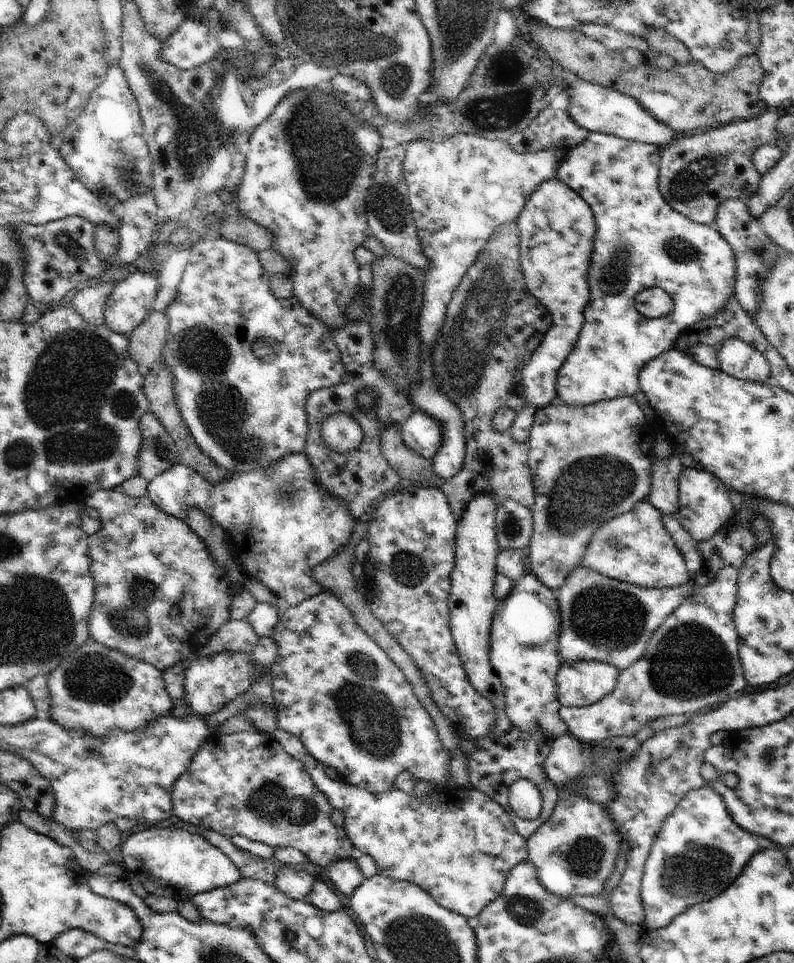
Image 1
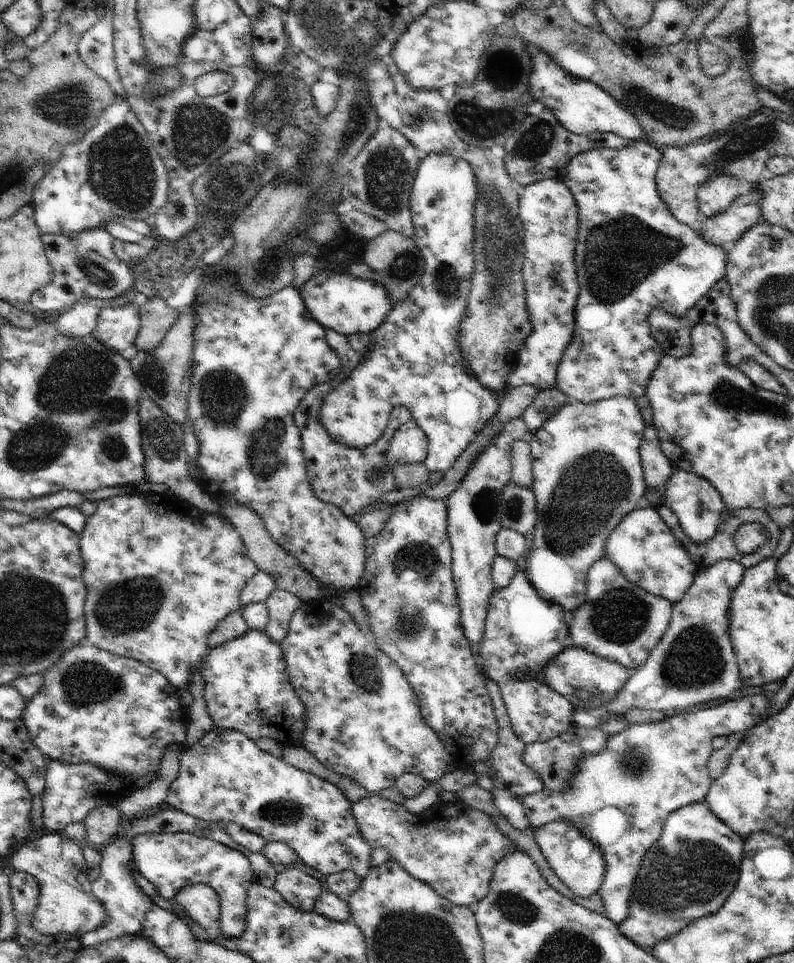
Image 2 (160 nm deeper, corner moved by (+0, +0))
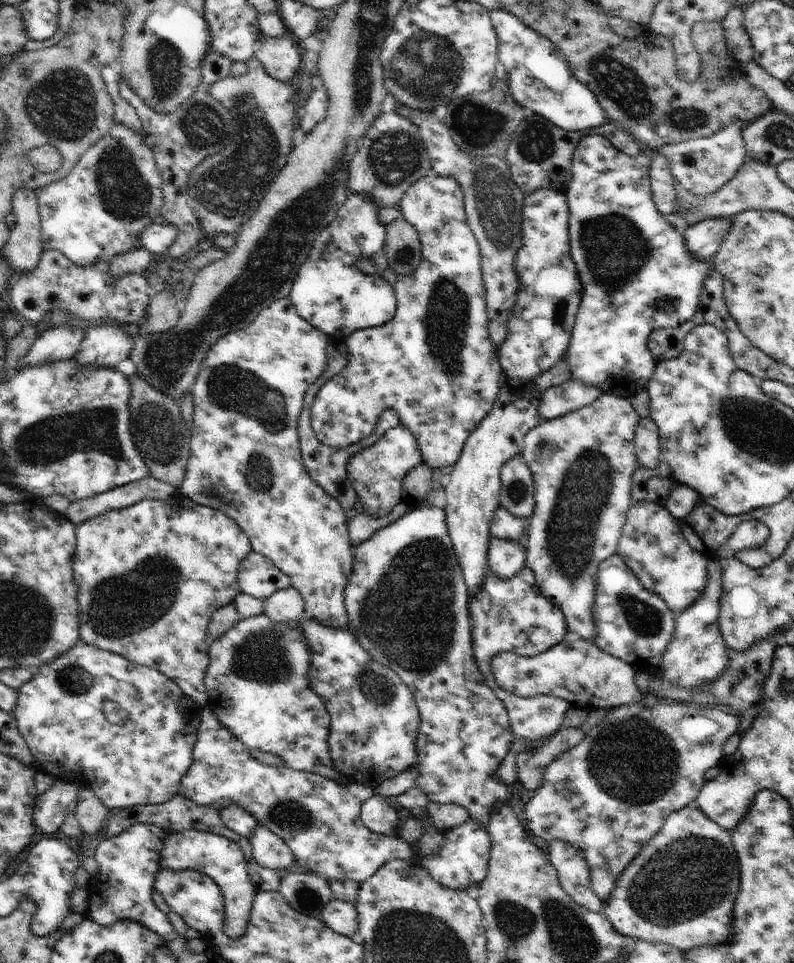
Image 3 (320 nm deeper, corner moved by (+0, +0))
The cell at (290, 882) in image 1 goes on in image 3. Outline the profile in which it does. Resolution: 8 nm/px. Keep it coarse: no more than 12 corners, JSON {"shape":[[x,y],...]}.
{"shape":[[306,871],[284,876],[279,892],[316,919],[333,900],[328,881]]}

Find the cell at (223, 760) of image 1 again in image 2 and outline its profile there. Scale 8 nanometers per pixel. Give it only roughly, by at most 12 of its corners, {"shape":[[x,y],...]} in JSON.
{"shape":[[214,726],[166,801],[366,878],[372,851],[334,783]]}

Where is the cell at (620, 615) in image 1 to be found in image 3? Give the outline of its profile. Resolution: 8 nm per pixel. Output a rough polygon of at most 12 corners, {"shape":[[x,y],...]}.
{"shape":[[616,553],[592,618],[602,652],[656,673],[676,615]]}

